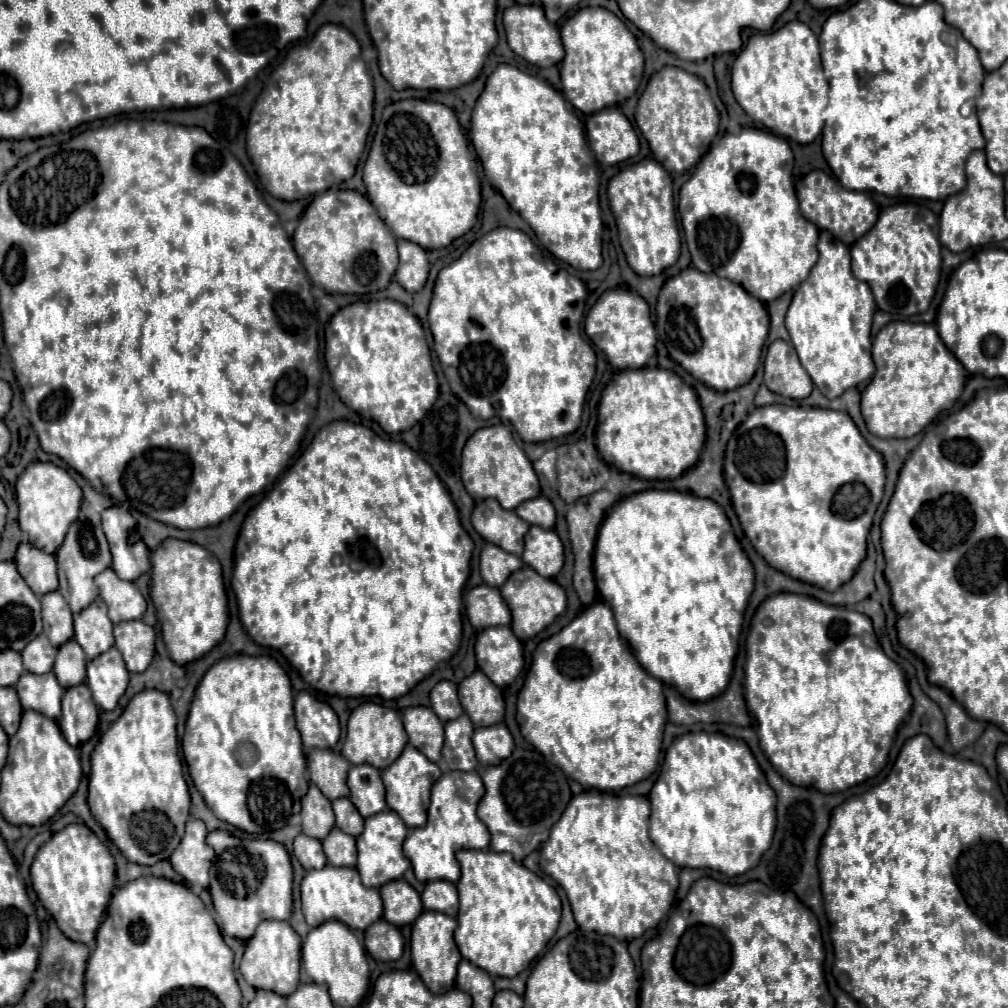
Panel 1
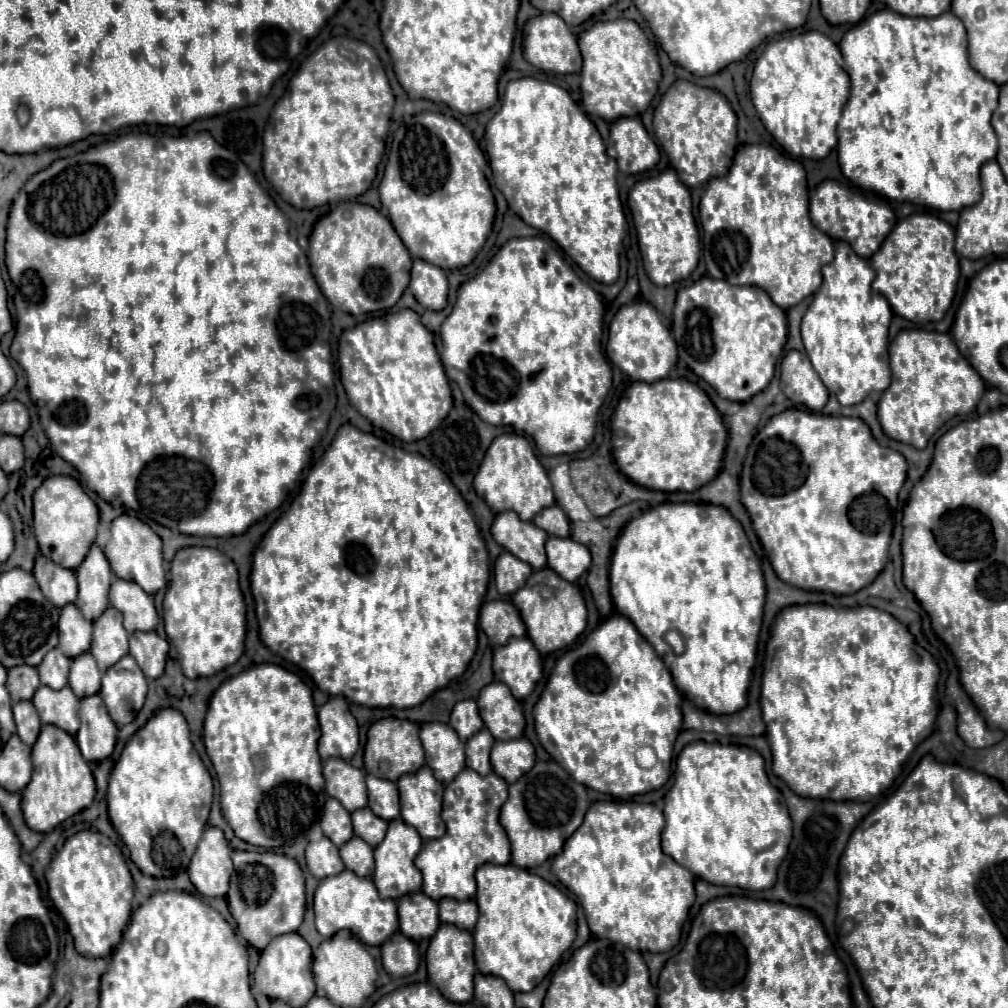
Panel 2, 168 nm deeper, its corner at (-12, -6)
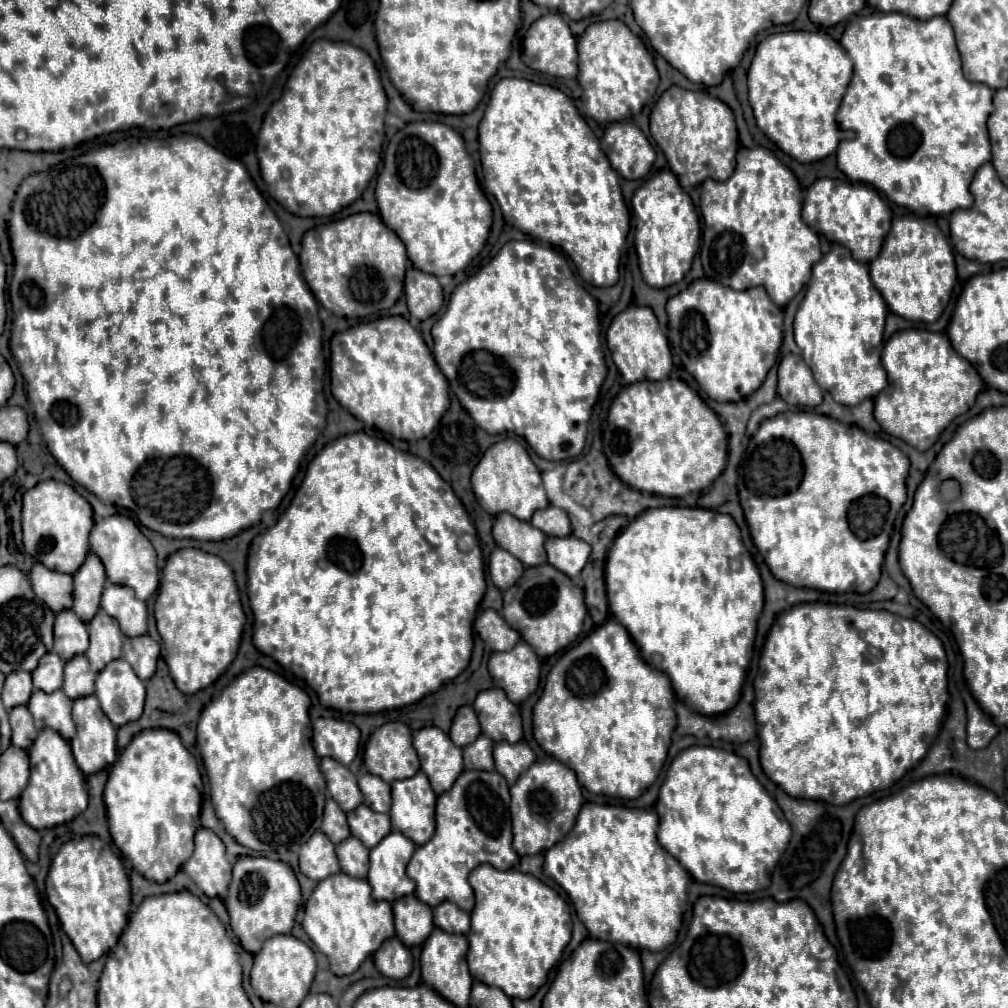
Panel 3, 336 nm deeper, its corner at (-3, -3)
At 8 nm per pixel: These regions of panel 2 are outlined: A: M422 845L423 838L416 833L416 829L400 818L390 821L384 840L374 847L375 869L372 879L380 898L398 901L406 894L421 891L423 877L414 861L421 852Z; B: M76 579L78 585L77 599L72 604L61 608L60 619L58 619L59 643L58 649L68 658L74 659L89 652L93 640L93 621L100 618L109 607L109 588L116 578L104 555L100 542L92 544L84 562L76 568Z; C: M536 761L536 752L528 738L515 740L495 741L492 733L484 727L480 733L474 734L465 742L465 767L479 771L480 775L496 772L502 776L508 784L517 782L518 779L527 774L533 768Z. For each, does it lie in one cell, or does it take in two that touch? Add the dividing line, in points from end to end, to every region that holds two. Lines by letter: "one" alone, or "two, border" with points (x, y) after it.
A: one
B: two, border (74, 603), (79, 611), (92, 621)
C: two, border (495, 741), (491, 745), (489, 755), (493, 770)

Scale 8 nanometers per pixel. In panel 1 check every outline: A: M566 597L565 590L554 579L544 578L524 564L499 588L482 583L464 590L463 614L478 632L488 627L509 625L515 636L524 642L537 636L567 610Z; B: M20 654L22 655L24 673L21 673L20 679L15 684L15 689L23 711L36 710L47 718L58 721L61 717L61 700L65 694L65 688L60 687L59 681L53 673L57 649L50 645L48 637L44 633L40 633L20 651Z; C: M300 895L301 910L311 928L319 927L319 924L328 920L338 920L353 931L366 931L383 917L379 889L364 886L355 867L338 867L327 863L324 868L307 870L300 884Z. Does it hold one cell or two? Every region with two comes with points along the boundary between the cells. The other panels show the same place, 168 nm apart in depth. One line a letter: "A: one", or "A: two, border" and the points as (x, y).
A: two, border (499, 588), (501, 598), (508, 608), (510, 624)
B: two, border (24, 671), (31, 671), (33, 673), (52, 671)
C: one

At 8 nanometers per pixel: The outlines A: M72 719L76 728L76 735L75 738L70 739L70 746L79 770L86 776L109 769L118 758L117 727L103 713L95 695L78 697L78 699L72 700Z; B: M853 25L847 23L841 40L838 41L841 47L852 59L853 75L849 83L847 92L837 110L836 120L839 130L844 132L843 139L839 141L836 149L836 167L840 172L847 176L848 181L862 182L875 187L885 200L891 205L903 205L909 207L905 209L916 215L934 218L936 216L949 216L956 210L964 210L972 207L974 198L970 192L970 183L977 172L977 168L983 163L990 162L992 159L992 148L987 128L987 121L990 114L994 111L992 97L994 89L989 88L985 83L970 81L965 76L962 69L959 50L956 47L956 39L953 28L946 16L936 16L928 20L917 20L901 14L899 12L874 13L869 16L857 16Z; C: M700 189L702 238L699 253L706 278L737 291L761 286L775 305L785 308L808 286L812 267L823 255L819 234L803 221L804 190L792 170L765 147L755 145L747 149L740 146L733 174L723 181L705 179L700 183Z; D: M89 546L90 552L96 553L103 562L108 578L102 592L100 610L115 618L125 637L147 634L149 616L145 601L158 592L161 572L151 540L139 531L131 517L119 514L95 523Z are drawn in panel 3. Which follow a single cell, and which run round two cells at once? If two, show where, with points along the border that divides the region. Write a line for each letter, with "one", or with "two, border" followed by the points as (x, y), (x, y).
A: one
B: one
C: one
D: two, border (108, 582), (128, 586), (134, 592), (134, 595), (144, 602)

